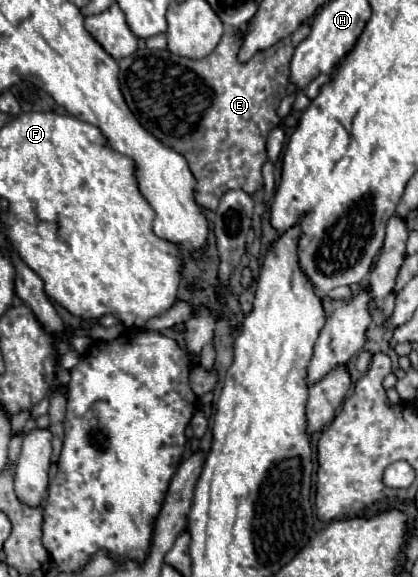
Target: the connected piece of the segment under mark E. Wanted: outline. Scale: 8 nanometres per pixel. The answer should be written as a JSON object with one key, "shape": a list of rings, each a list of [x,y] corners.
{"shape":[[[309,24],[299,26],[287,40],[279,42],[273,48],[257,52],[245,64],[237,60],[235,32],[223,34],[213,54],[201,60],[189,60],[177,54],[171,54],[169,50],[143,50],[141,58],[137,50],[129,58],[119,60],[119,68],[121,68],[119,82],[121,82],[121,92],[127,106],[153,136],[157,136],[165,146],[177,150],[179,154],[187,158],[189,168],[197,180],[195,200],[205,210],[217,210],[219,198],[231,188],[245,190],[247,194],[255,194],[257,190],[263,188],[261,166],[267,160],[267,150],[265,150],[267,134],[281,122],[277,116],[277,106],[287,96],[289,62],[297,44],[307,38],[309,30],[311,30]]]}

